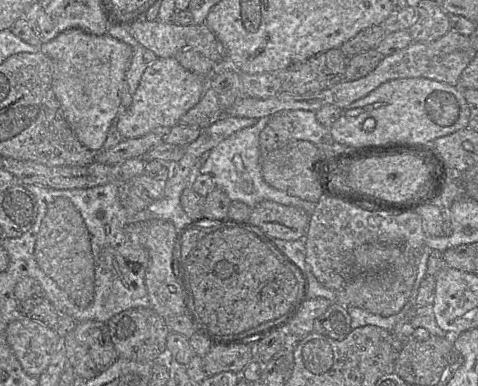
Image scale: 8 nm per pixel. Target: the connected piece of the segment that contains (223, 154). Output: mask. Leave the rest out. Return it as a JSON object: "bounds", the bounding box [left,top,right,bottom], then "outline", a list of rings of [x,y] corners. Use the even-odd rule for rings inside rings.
{"bounds":[200,116,316,215],"outline":[[[271,116],[259,118],[253,126],[243,128],[230,135],[208,154],[200,173],[211,175],[216,187],[224,191],[231,201],[241,201],[253,208],[264,200],[274,201],[287,206],[294,206],[311,215],[316,203],[291,196],[284,191],[273,188],[265,182],[261,173],[261,150],[259,135]]]}

